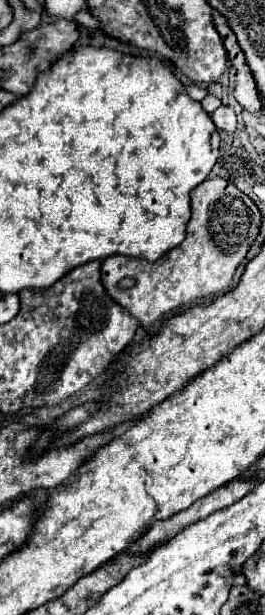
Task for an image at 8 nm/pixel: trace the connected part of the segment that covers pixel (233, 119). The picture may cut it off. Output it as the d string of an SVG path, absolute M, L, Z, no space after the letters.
M219 106L213 114L211 120L215 122L217 128L225 130L225 132L235 132L237 130L237 116L229 106Z

